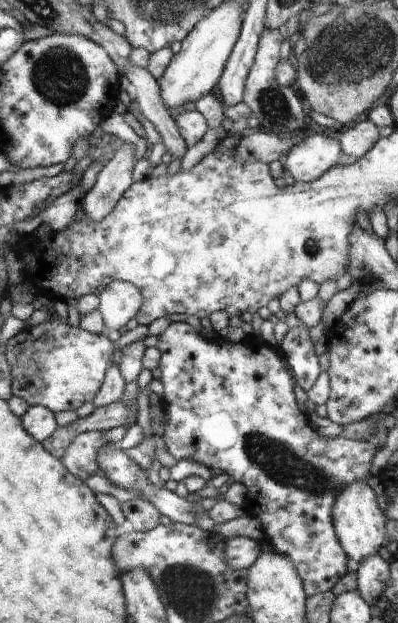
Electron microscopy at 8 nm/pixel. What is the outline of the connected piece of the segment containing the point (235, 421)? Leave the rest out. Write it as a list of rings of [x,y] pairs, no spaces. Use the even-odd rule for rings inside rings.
[[[175,319],[162,334],[158,335],[156,347],[162,352],[162,360],[159,364],[160,374],[157,376],[164,385],[163,410],[166,412],[164,420],[165,446],[174,458],[192,460],[196,464],[202,464],[211,470],[220,469],[223,473],[230,476],[231,482],[240,482],[247,488],[246,502],[241,506],[245,514],[251,515],[262,522],[264,526],[264,535],[270,544],[274,547],[274,552],[287,555],[293,563],[296,570],[299,571],[300,578],[303,579],[303,586],[306,588],[308,598],[314,594],[322,594],[331,591],[338,581],[346,576],[349,569],[349,558],[342,544],[339,542],[339,536],[335,530],[335,504],[339,500],[340,494],[348,488],[355,485],[356,482],[368,482],[370,474],[370,464],[374,458],[374,446],[368,444],[368,440],[348,439],[344,437],[328,437],[310,430],[306,422],[307,414],[300,414],[296,398],[294,398],[294,376],[290,374],[288,366],[278,358],[278,354],[270,348],[270,345],[260,344],[252,348],[246,346],[246,342],[233,343],[224,338],[204,340],[201,334],[191,325],[182,319]]]

